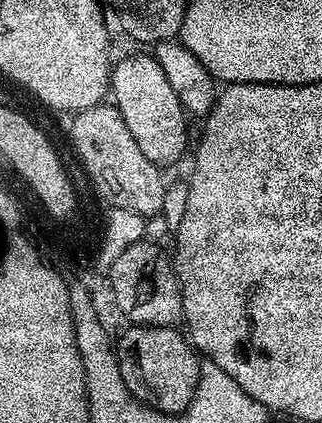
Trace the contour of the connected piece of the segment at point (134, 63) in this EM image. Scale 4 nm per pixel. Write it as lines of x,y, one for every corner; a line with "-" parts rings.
136,51
119,58
110,69
110,97
146,159
153,161
156,166
165,167
185,156
184,148
188,145
188,125
184,122
186,114
178,95
174,95
170,83
166,83
166,75
162,75
162,67
158,67
155,56
148,54
147,57
146,54

